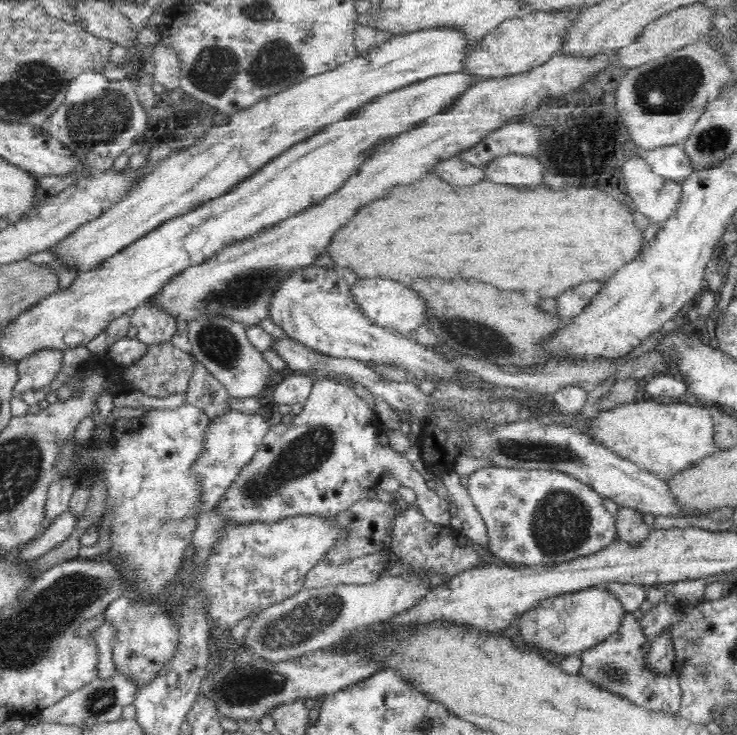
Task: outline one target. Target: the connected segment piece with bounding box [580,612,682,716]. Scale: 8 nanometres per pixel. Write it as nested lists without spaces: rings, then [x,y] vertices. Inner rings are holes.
[[[632,613],[626,614],[624,624],[602,644],[590,648],[581,654],[582,668],[580,674],[601,684],[602,687],[624,695],[640,708],[650,712],[662,712],[670,716],[679,716],[681,712],[681,688],[677,675],[658,678],[643,670],[643,654],[649,649],[650,642],[642,636],[639,622]]]

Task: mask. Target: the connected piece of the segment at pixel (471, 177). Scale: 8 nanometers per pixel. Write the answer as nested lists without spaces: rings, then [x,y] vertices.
[[[459,154],[441,160],[432,171],[455,185],[469,185],[484,179],[481,167],[462,160]]]

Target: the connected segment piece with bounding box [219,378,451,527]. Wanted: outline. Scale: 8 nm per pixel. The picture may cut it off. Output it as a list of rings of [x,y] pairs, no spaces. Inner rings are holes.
[[[322,378],[311,385],[310,395],[304,402],[301,413],[289,424],[271,425],[266,433],[264,443],[254,459],[240,472],[230,490],[219,501],[222,507],[238,521],[271,523],[289,516],[305,514],[330,515],[342,513],[379,484],[384,472],[389,472],[399,484],[415,491],[417,500],[414,503],[419,513],[432,524],[449,526],[450,513],[448,503],[440,498],[435,489],[426,485],[427,474],[417,464],[410,463],[390,446],[380,442],[380,434],[386,434],[378,421],[374,406],[356,396],[355,388],[340,384],[336,378]]]

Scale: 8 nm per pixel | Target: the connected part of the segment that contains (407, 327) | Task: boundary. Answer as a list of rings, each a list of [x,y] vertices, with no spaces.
[[[362,277],[349,285],[353,303],[371,323],[394,332],[402,332],[404,336],[412,336],[413,331],[418,326],[422,326],[423,307],[418,295],[408,290],[409,288],[404,284],[388,278]]]

